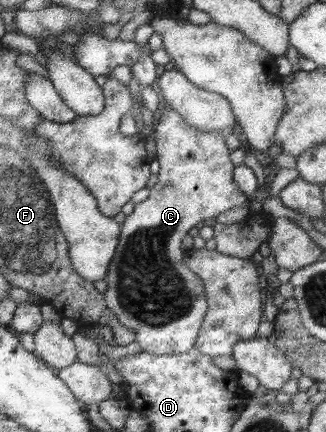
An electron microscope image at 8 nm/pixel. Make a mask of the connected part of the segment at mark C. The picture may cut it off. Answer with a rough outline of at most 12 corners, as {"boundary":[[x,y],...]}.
{"boundary":[[161,106],[157,181],[103,299],[142,352],[194,347],[203,281],[178,245],[248,206],[220,132]]}

